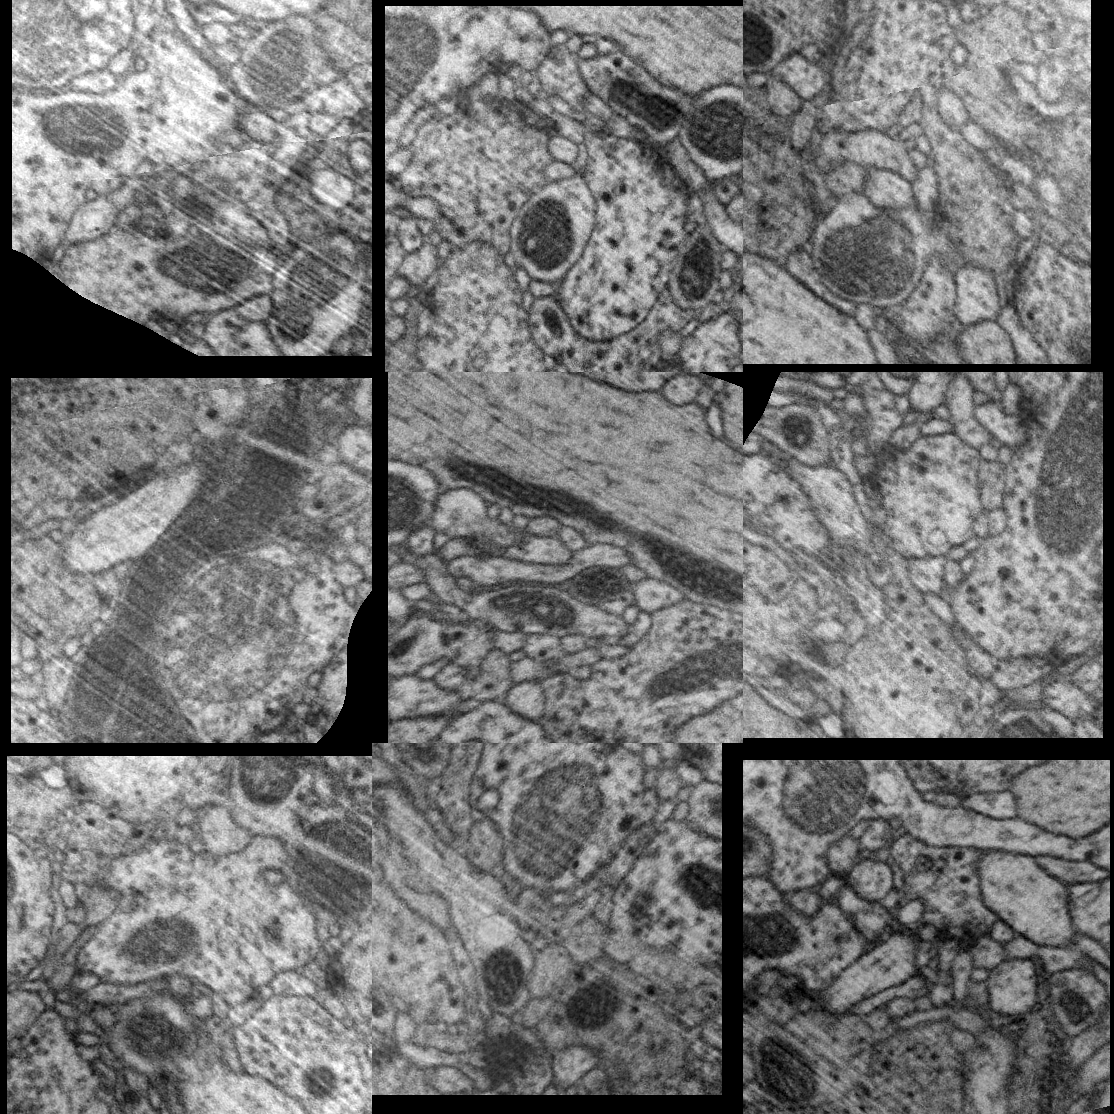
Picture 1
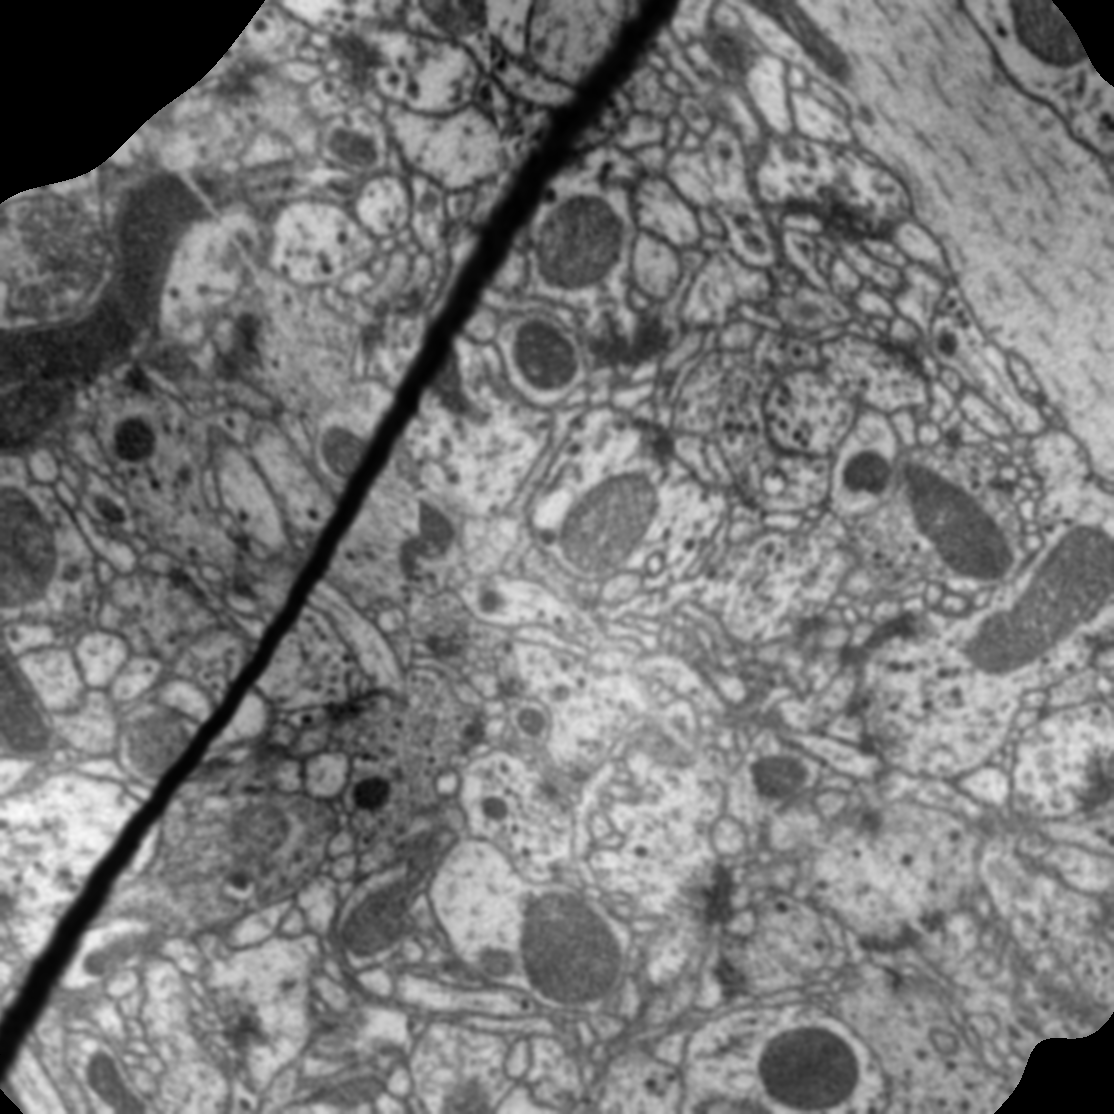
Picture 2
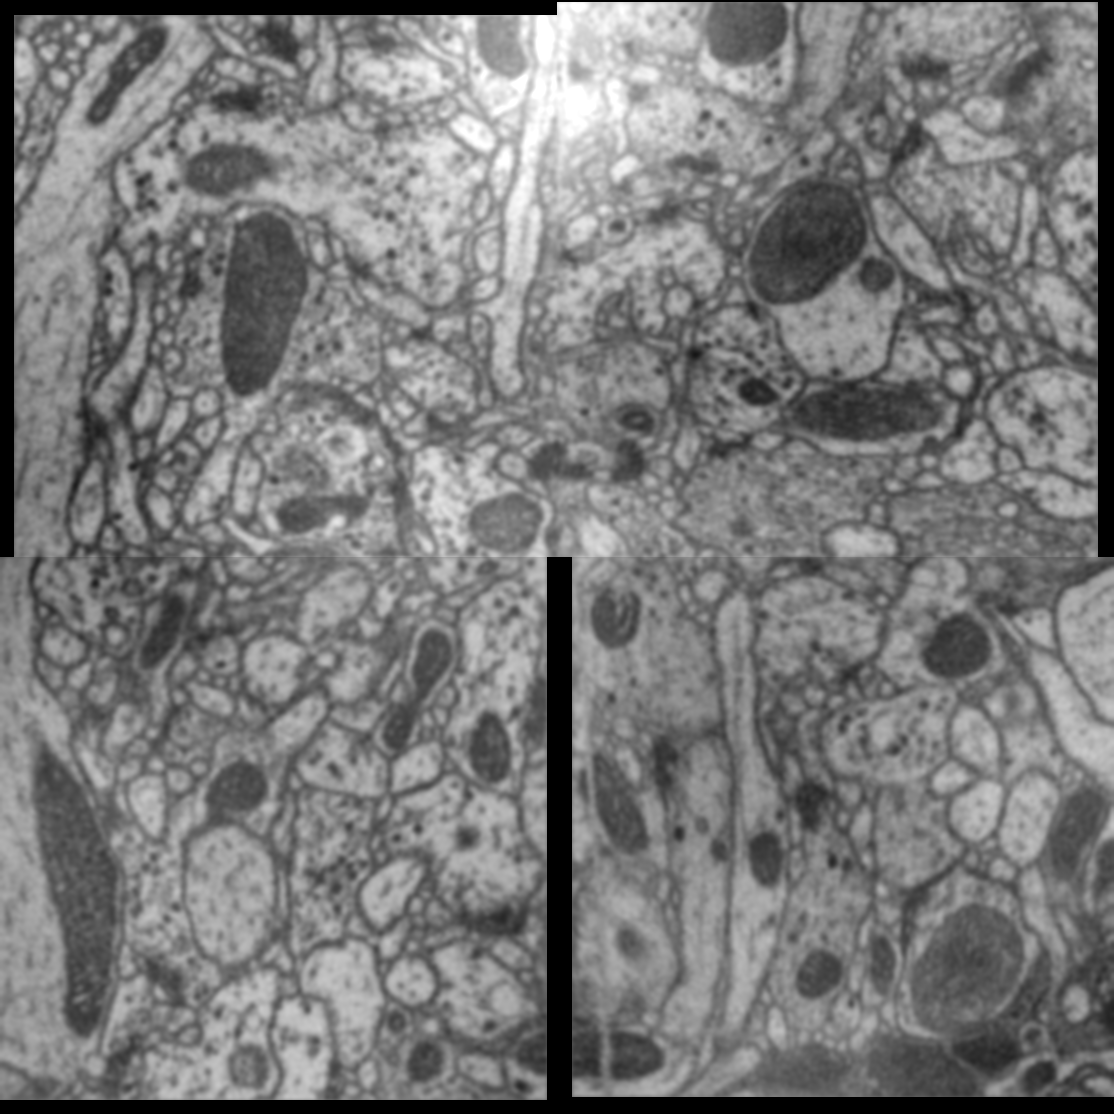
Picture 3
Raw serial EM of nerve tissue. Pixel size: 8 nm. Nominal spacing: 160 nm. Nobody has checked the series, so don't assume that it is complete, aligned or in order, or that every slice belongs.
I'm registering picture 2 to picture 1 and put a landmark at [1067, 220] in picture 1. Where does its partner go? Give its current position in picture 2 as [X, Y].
[126, 522]

